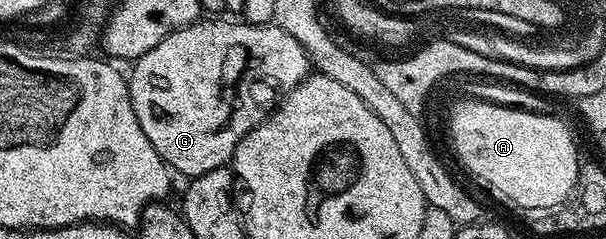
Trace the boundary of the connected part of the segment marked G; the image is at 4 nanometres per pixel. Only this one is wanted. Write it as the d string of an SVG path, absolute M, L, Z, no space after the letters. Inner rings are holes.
M199 19L192 25L186 25L183 29L172 31L164 39L160 39L160 43L156 43L156 47L152 47L152 51L148 51L142 57L137 58L132 65L134 70L128 73L132 111L136 111L136 119L140 119L140 127L144 127L144 135L148 135L148 143L152 143L152 147L156 147L156 151L161 155L162 160L175 174L183 173L186 179L208 175L208 171L216 171L229 166L234 160L234 152L240 143L240 139L248 131L255 129L261 121L266 120L278 108L280 98L291 93L312 69L310 57L304 51L304 47L300 47L300 43L296 43L296 39L292 39L292 35L288 35L279 25L273 23L269 25L248 25L241 20L238 20L239 22L218 20L222 19Z

